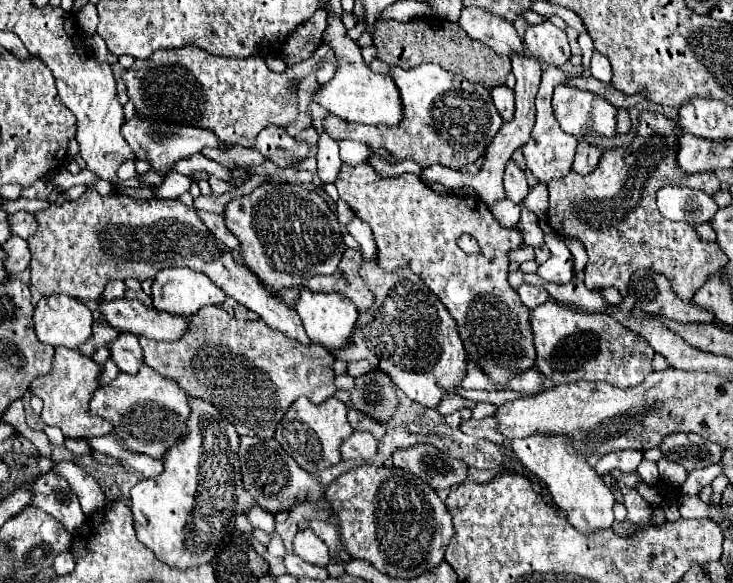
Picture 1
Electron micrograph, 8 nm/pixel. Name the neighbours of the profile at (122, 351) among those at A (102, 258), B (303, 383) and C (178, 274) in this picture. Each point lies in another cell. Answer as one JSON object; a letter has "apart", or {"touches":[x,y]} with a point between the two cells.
{"A":"apart","B":{"touches":[142,349]},"C":"apart"}

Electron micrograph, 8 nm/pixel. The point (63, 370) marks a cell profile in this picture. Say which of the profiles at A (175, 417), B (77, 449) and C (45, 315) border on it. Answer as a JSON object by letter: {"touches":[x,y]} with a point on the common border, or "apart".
{"A":{"touches":[98,415]},"B":{"touches":[76,438]},"C":{"touches":[67,347]}}

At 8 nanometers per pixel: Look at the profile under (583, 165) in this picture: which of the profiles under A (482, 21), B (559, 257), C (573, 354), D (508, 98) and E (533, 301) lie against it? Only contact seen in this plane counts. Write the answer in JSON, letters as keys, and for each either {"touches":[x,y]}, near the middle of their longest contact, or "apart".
{"A":"apart","B":"apart","C":"apart","D":"apart","E":"apart"}

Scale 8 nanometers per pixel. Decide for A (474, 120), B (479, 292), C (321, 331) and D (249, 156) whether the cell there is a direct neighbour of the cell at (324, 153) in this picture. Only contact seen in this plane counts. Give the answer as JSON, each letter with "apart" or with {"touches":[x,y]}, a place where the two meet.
{"A":{"touches":[330,135]},"B":{"touches":[338,172]},"C":"apart","D":"apart"}

